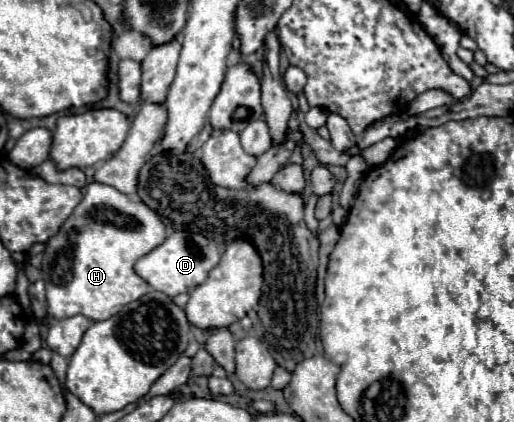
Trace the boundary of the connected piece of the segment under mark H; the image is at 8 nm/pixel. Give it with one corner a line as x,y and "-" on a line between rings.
91,183
75,207
75,213
63,223
59,233
47,241
47,249
43,253
43,281
47,289
47,313
61,321
73,315
85,315
91,321
105,321
119,313
127,303
137,301
143,293
149,291
149,285
133,271
133,265
139,257
147,255
151,249
165,241
165,225
153,209
147,209
143,203
133,203
127,195
117,191
115,187

